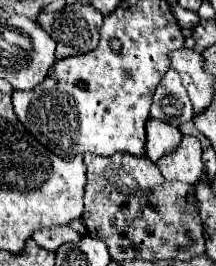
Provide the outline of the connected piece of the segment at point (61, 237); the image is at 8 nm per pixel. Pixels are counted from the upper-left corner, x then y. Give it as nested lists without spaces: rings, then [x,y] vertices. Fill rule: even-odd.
[[[50,226],[50,228],[42,228],[38,232],[34,232],[32,236],[40,246],[44,246],[46,250],[58,250],[62,244],[68,242],[80,242],[80,238],[84,238],[82,232],[76,232],[70,226]]]

